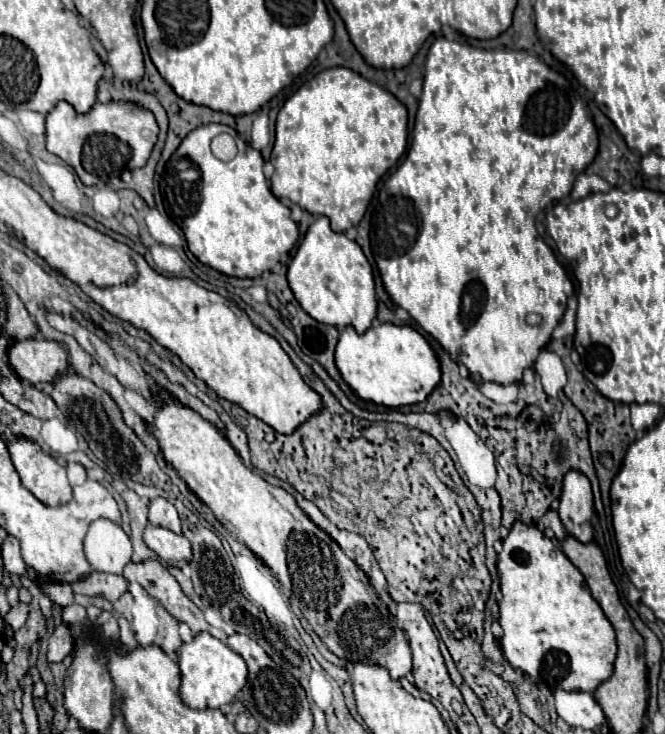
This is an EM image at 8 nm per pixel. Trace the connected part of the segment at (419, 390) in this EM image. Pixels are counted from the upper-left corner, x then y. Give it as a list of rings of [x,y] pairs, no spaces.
[[[379,322],[365,334],[357,334],[353,326],[347,326],[339,336],[335,360],[343,380],[361,400],[389,408],[423,402],[441,382],[441,364],[435,350],[411,326]]]

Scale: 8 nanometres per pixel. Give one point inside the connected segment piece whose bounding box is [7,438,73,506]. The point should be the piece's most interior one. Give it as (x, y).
(39, 472)

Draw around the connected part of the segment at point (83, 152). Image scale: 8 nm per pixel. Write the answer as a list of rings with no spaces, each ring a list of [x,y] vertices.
[[[59,102],[47,114],[47,150],[67,162],[85,186],[105,186],[123,170],[143,168],[155,142],[159,126],[151,110],[133,102],[97,102],[87,114],[75,112],[67,102]]]

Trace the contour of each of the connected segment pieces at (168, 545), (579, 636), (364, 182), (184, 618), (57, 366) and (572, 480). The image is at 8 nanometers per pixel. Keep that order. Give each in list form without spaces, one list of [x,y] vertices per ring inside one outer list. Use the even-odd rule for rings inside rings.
[[[147,526],[145,528],[145,544],[169,566],[183,568],[193,558],[191,542],[183,534],[175,534],[161,526]]]
[[[515,522],[503,540],[497,568],[503,592],[501,650],[507,662],[521,668],[533,682],[549,686],[551,692],[595,692],[613,674],[617,644],[613,626],[591,596],[583,574],[551,538],[523,522]]]
[[[335,66],[335,68],[327,68],[323,72],[319,72],[317,76],[313,76],[309,82],[305,82],[285,104],[283,108],[279,110],[277,114],[277,124],[275,124],[275,146],[273,146],[273,152],[271,152],[271,164],[275,166],[275,172],[271,176],[271,192],[277,196],[277,198],[287,198],[295,204],[299,204],[301,208],[305,208],[307,212],[311,214],[323,214],[323,216],[329,216],[331,220],[331,228],[335,232],[345,232],[349,230],[351,226],[357,226],[373,198],[373,192],[377,188],[377,182],[379,178],[397,164],[397,160],[401,158],[401,154],[405,152],[405,146],[407,146],[407,108],[385,88],[377,86],[375,82],[363,78],[361,74],[353,72],[351,68],[343,68],[343,66]]]
[[[149,558],[149,560],[141,560],[141,562],[129,562],[127,566],[125,566],[123,571],[123,576],[125,576],[125,580],[127,582],[137,582],[137,584],[141,584],[177,622],[183,622],[183,624],[187,624],[191,630],[193,630],[193,634],[199,634],[199,632],[203,632],[203,630],[207,630],[209,634],[213,634],[215,638],[219,638],[221,642],[225,642],[227,640],[227,634],[225,634],[225,630],[221,630],[221,628],[213,628],[211,624],[207,624],[207,620],[203,618],[203,612],[185,596],[185,592],[181,590],[181,586],[179,586],[179,582],[169,574],[169,570],[167,570],[167,566],[159,560],[159,558]]]
[[[45,338],[21,340],[9,348],[11,368],[31,384],[53,382],[59,372],[67,370],[67,358],[67,350],[59,342]]]
[[[569,470],[563,478],[563,492],[559,498],[559,518],[565,530],[581,542],[589,542],[591,516],[593,516],[593,492],[591,482],[579,470]]]

